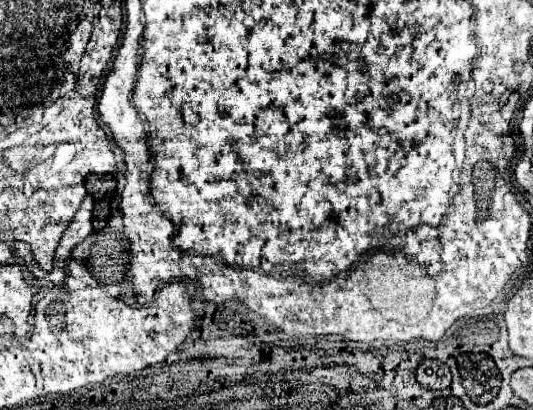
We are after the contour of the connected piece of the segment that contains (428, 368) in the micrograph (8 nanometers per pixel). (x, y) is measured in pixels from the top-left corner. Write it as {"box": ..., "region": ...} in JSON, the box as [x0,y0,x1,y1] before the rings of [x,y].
{"box":[416,359,452,389],"region":[[[428,359],[418,365],[416,381],[426,389],[446,389],[452,377],[450,377],[450,369],[444,363]]]}

